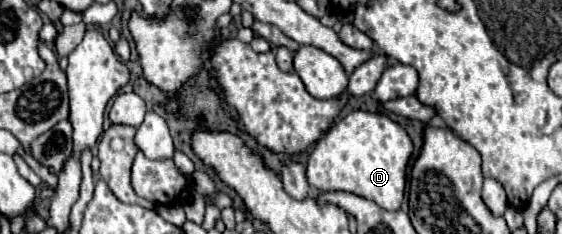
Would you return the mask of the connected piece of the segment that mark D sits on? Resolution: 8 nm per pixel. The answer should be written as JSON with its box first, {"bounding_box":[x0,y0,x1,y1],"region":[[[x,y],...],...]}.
{"bounding_box":[306,110,412,210],"region":[[[356,110],[336,122],[314,144],[306,164],[306,178],[312,190],[350,192],[376,202],[384,210],[398,210],[404,200],[410,154],[412,140],[400,124],[380,114]]]}

